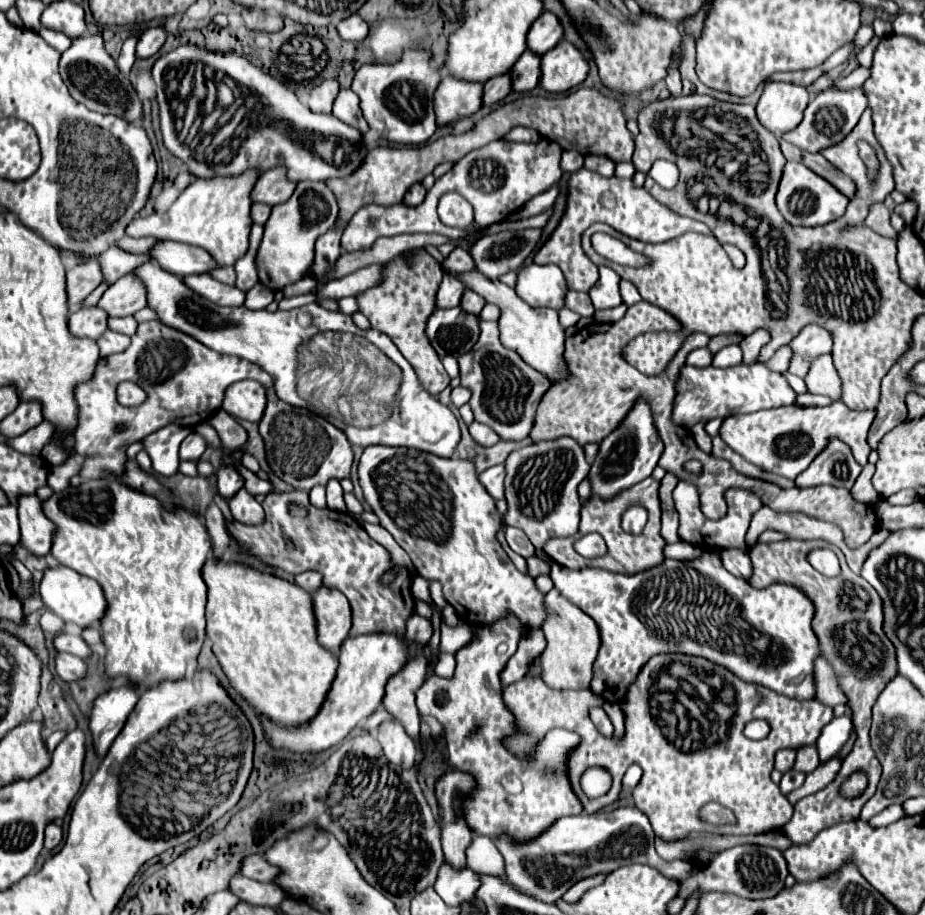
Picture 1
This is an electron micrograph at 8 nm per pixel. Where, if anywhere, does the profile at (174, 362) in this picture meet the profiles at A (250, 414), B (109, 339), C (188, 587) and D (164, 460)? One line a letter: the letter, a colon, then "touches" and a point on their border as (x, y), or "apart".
A: touches (241, 380)
B: touches (117, 352)
C: touches (98, 478)
D: touches (158, 429)

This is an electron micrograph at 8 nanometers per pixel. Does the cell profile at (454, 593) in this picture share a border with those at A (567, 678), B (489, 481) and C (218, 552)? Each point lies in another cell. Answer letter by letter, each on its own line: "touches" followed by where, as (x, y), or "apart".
A: touches (544, 610)
B: touches (484, 487)
C: apart

